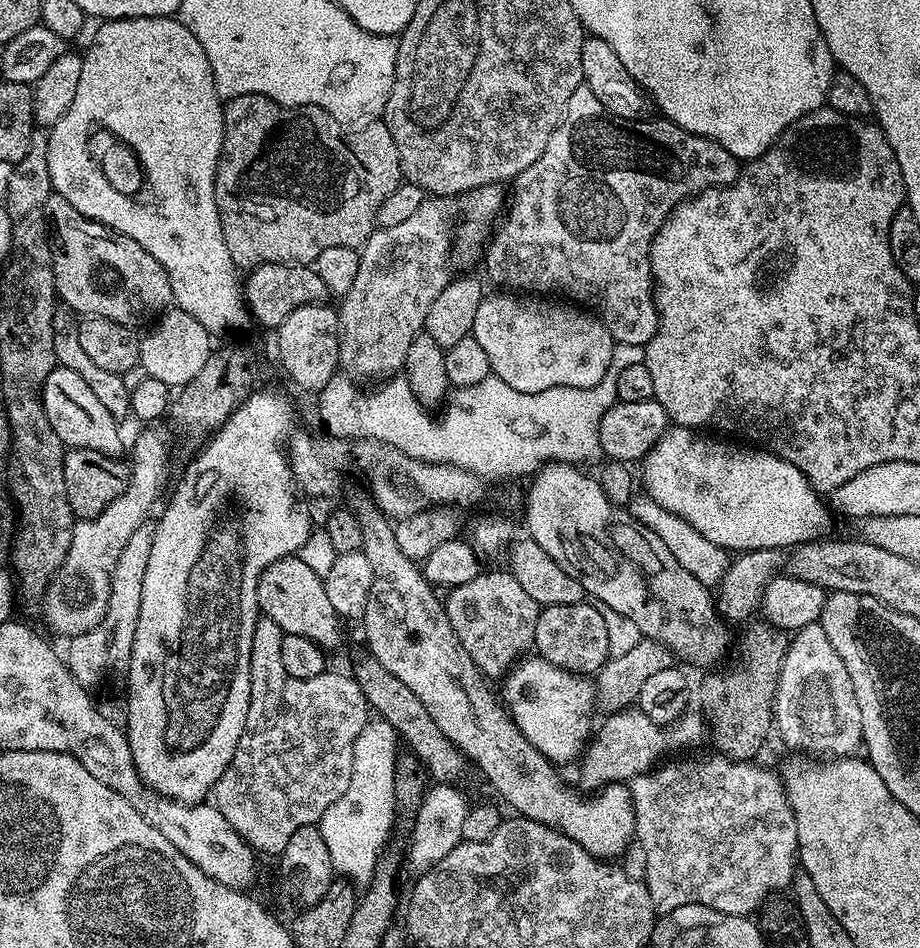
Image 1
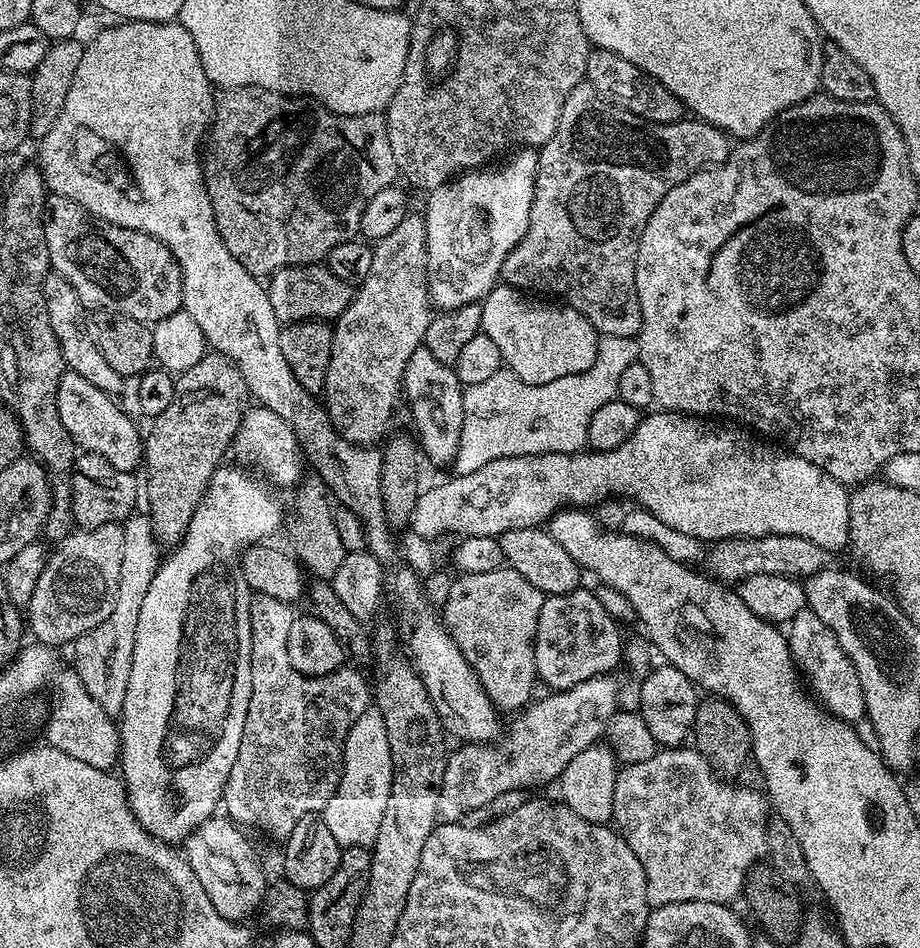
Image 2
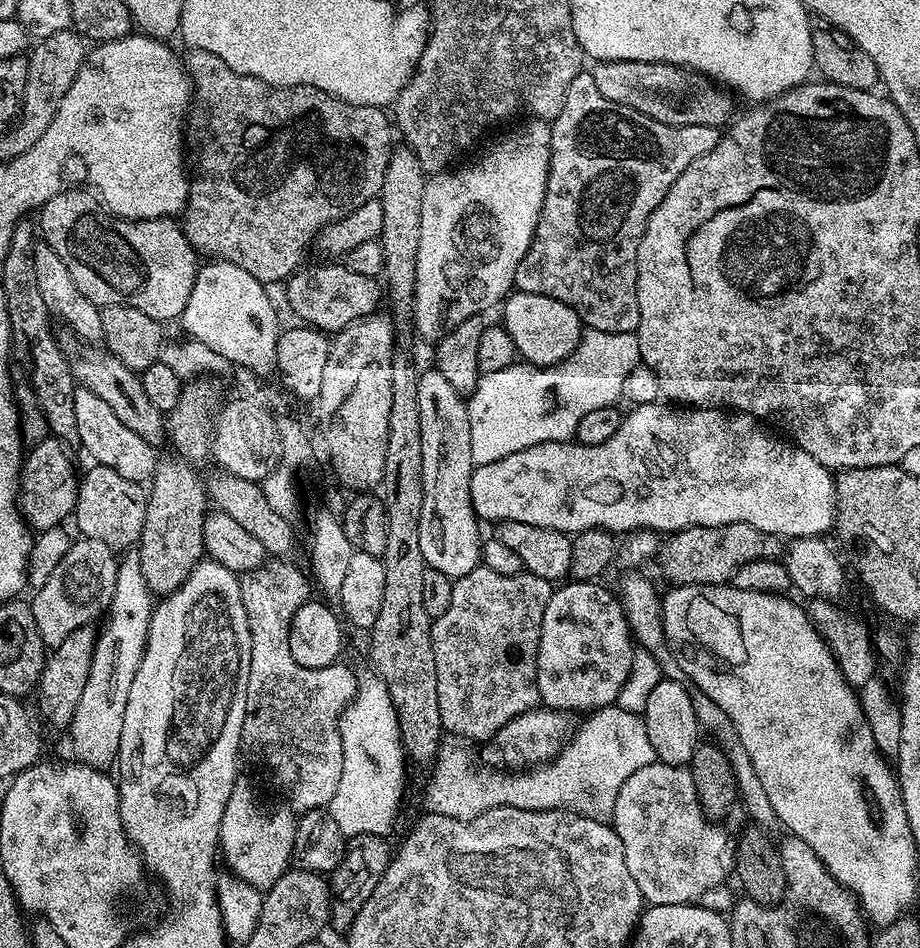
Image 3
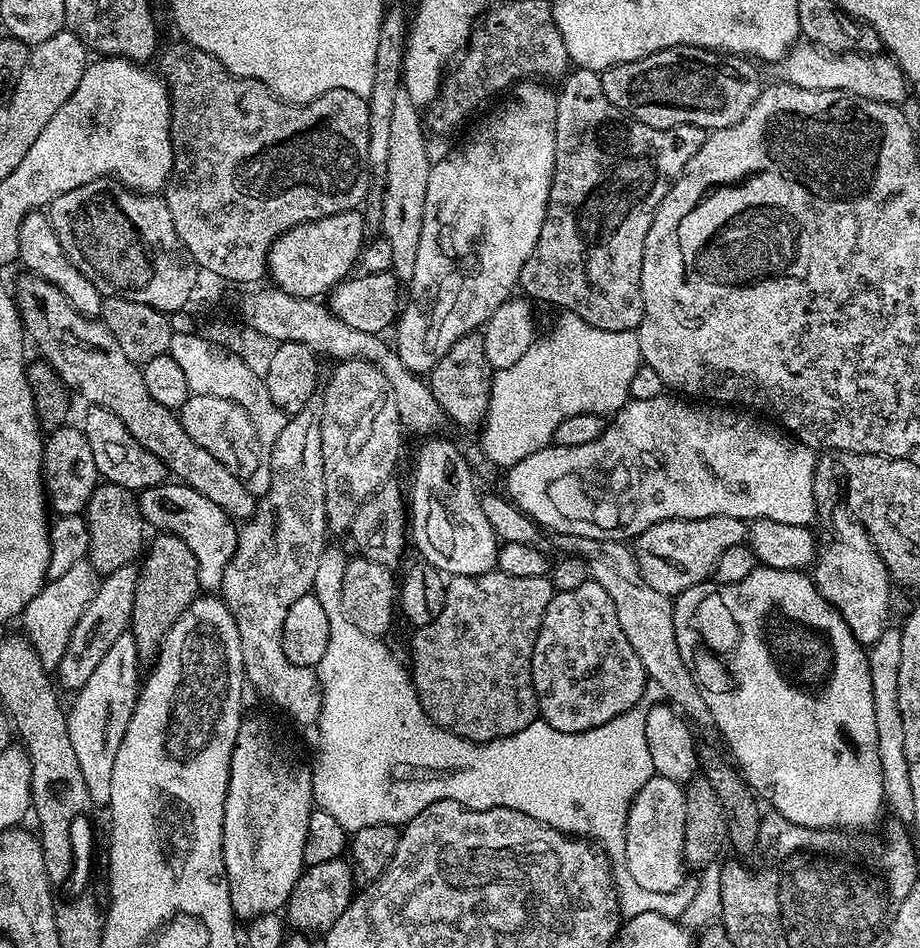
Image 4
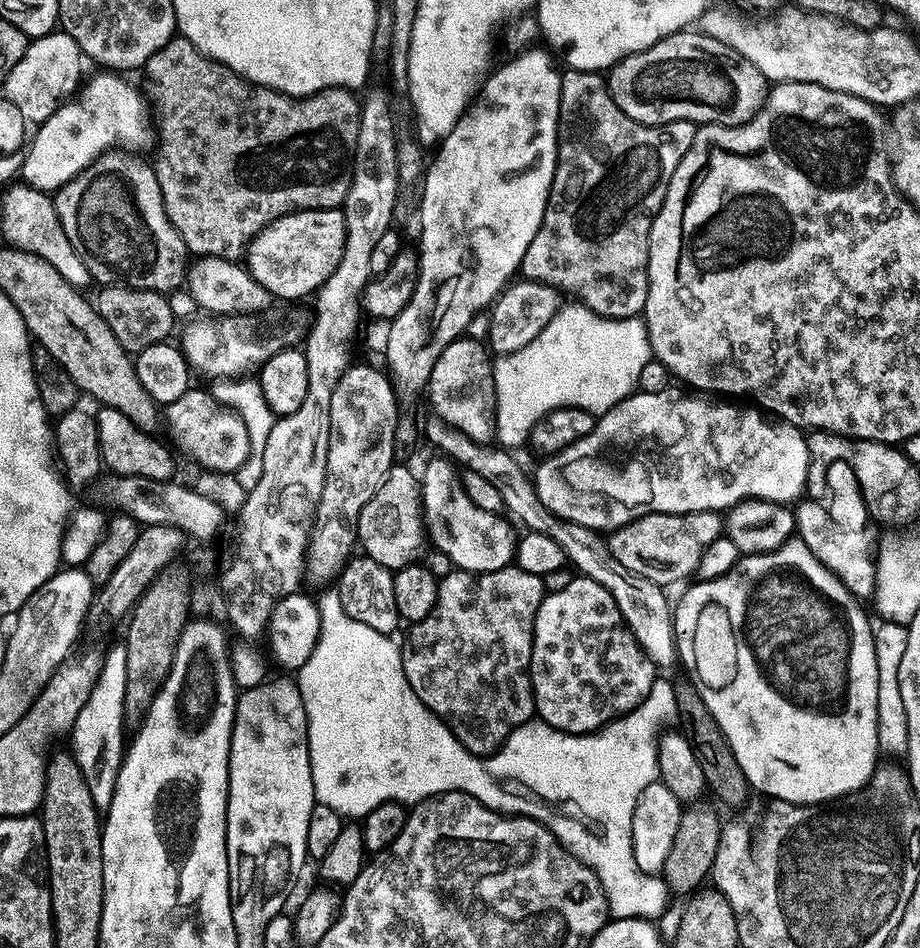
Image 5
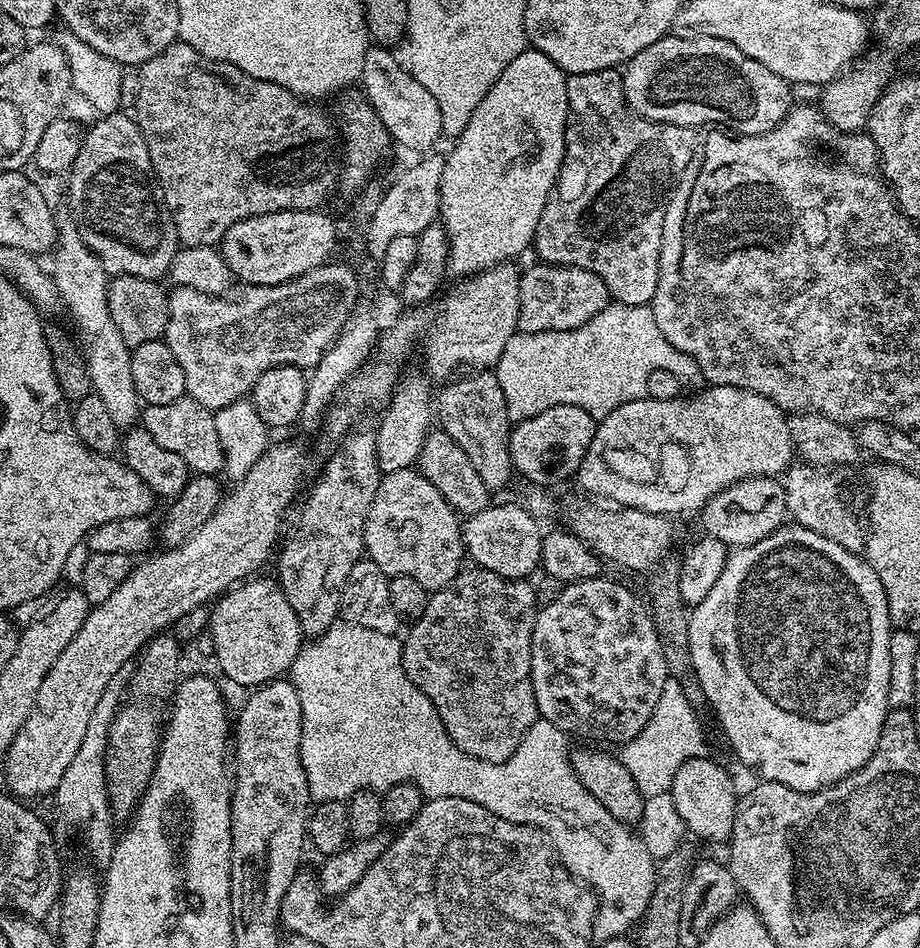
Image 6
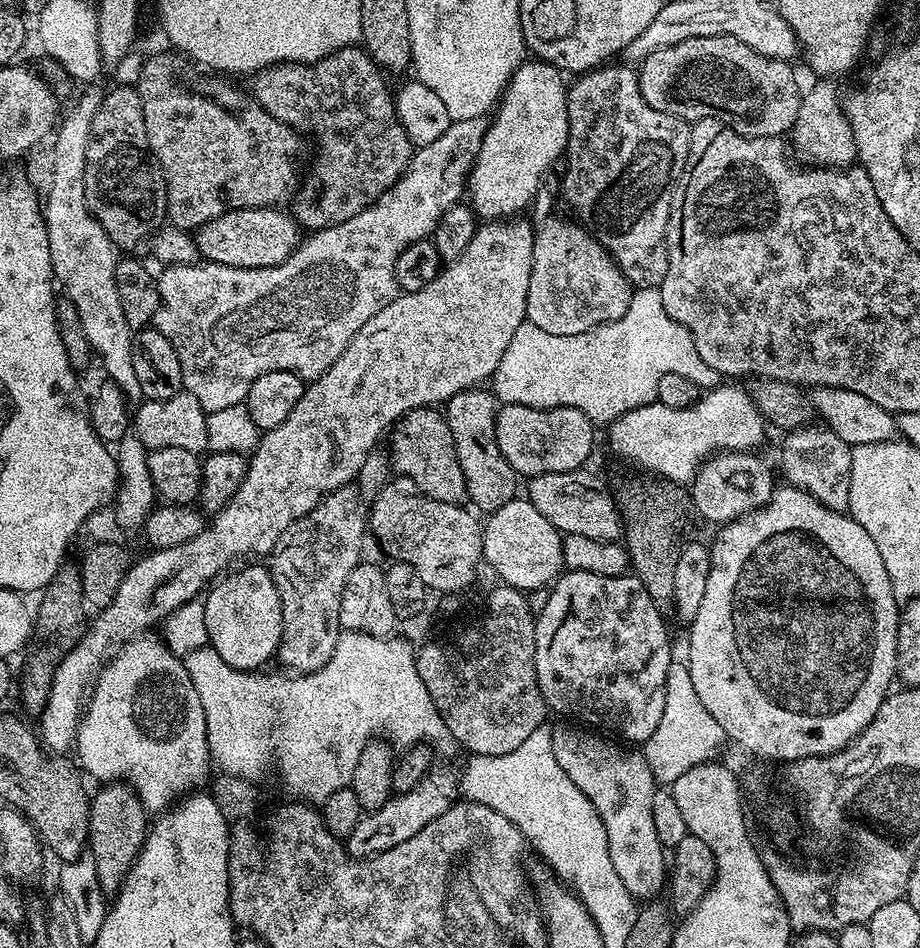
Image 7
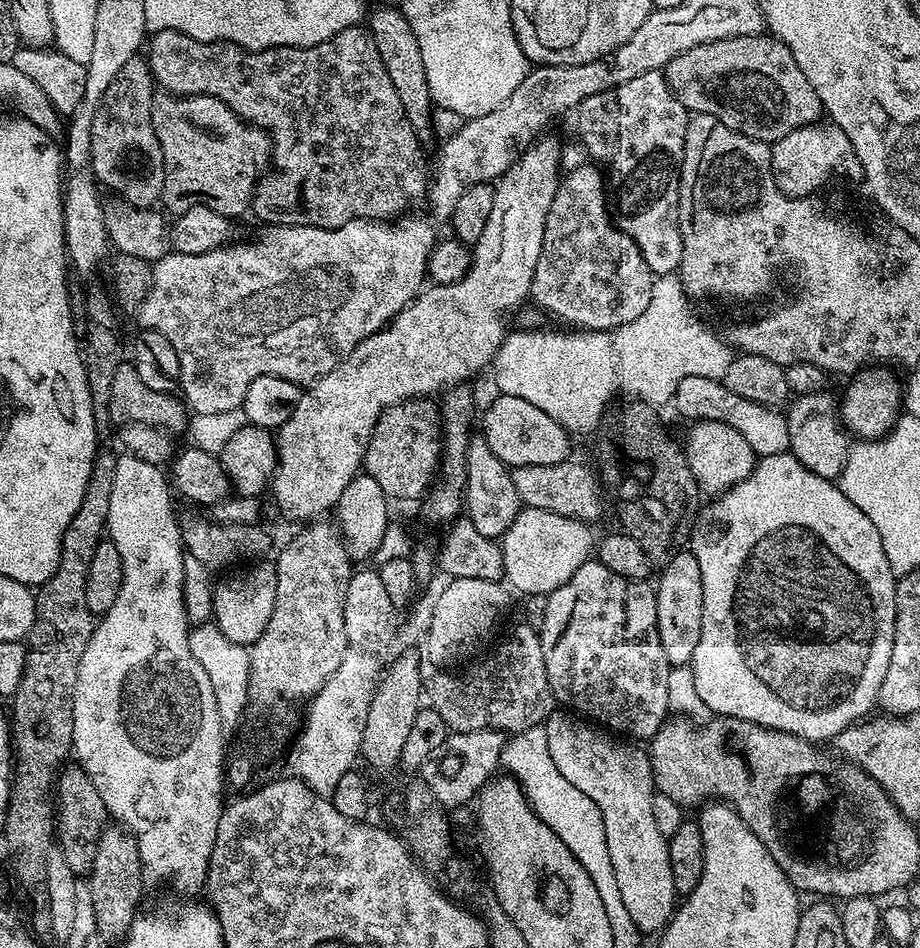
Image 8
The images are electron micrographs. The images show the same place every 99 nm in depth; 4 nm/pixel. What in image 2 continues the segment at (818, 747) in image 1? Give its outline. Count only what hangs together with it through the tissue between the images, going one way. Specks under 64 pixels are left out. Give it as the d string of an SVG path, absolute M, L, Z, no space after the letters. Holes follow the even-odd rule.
M806 606L798 610L798 614L794 614L791 624L787 625L786 635L792 659L803 679L812 683L812 688L816 691L815 699L838 720L863 721L866 713L862 682L834 630L830 630L830 626L826 626L826 622L822 622L822 618L818 618L818 614L814 614L814 610Z

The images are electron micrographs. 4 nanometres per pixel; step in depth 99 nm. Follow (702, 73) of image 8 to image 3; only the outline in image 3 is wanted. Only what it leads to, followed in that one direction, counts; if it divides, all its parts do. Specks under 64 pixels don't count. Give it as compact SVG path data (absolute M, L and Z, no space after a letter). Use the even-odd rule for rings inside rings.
M601 60L591 65L590 71L594 86L598 86L598 91L610 98L610 102L630 106L663 124L724 126L733 119L733 93L691 68L633 60Z

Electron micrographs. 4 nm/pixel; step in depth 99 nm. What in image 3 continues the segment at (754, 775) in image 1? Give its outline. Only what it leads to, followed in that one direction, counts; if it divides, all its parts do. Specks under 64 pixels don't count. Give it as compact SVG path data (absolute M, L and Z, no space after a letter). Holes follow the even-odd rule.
M653 762L642 766L642 770L634 770L634 774L622 782L622 790L618 790L610 823L616 829L618 838L622 838L622 850L626 850L626 866L649 905L691 904L704 898L700 896L706 895L711 888L718 887L727 876L733 875L736 862L733 837L728 837L726 829L719 828L716 825L719 823L705 816L698 802L698 790L694 790L691 767Z

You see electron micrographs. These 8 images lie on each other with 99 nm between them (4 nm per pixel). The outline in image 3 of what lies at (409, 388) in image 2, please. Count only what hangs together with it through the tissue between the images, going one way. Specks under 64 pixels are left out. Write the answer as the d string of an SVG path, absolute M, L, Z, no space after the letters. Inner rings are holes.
M438 370L431 371L421 371L418 376L418 414L422 418L422 510L418 518L418 542L422 542L422 558L427 567L459 578L482 564L482 524L470 498L470 478L474 471L470 418L465 397Z

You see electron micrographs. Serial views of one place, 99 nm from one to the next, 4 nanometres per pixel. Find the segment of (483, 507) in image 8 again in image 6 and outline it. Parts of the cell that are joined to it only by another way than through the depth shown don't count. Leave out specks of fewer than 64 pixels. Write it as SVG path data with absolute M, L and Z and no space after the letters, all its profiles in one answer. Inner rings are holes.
M468 370L449 379L441 388L444 389L440 396L438 392L434 400L439 427L450 434L450 438L454 438L462 450L466 450L466 458L470 458L474 470L478 470L478 475L489 490L506 487L508 479L514 476L510 458L510 434L514 424L508 418L506 394L502 394L495 371Z

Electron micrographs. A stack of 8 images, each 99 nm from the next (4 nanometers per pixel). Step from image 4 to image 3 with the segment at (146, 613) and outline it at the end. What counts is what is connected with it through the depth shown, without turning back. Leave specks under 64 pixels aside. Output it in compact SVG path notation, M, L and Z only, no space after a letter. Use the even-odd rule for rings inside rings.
M168 468L165 472L164 469L157 471L152 477L146 522L142 526L138 551L146 586L150 586L154 594L178 590L197 564L205 559L204 522L209 511L209 500L206 484L204 488L196 472L187 472L184 468Z

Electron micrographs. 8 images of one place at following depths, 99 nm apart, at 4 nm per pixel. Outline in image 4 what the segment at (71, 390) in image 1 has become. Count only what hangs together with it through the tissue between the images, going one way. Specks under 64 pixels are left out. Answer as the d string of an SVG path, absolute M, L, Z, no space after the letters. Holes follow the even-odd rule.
M95 406L87 410L89 412L84 416L82 431L86 434L86 442L90 442L94 466L101 481L123 488L143 490L158 486L169 479L167 466L157 456L150 454L150 450L146 450L146 446L142 446L142 442L138 442L138 438L134 438L134 434L130 434L126 426L122 426L122 422L113 412Z

